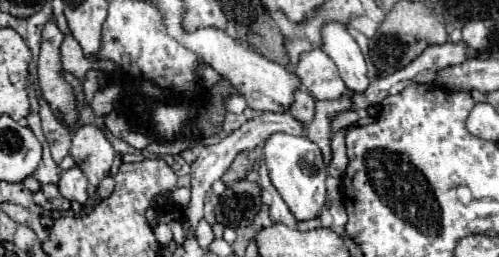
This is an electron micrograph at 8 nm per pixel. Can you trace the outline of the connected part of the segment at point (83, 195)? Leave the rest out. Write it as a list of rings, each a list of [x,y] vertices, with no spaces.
[[[78,167],[62,171],[58,187],[60,187],[60,193],[70,201],[78,201],[78,203],[88,201],[88,191],[86,191],[88,179],[84,177],[84,173]]]

